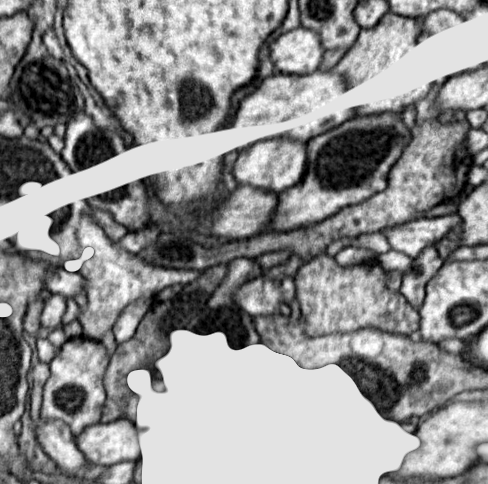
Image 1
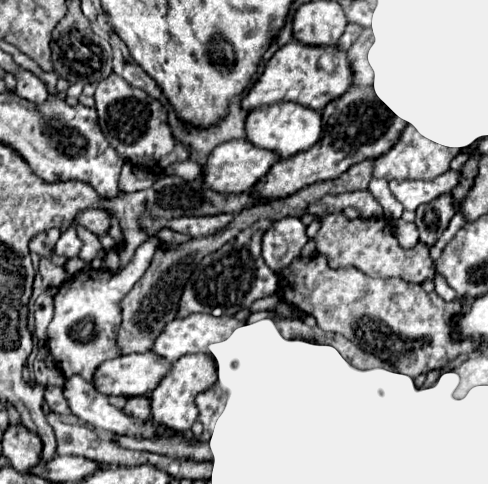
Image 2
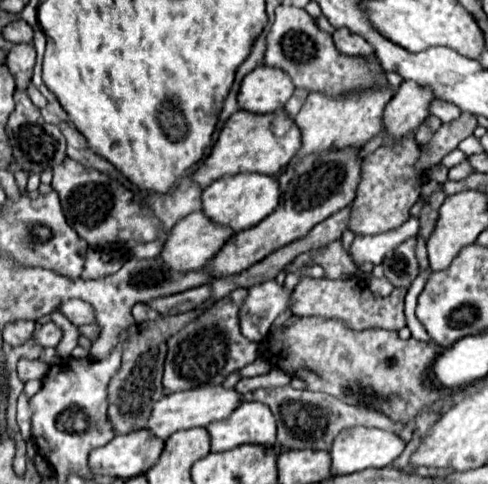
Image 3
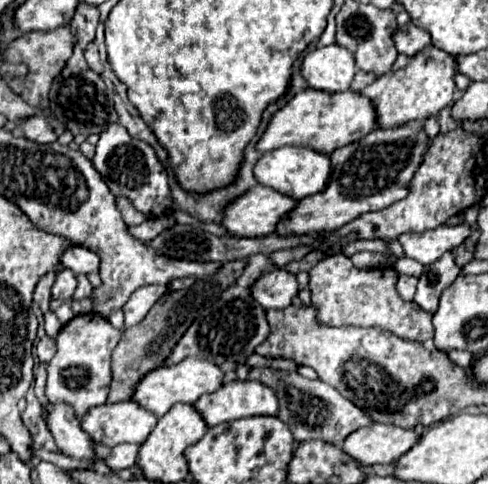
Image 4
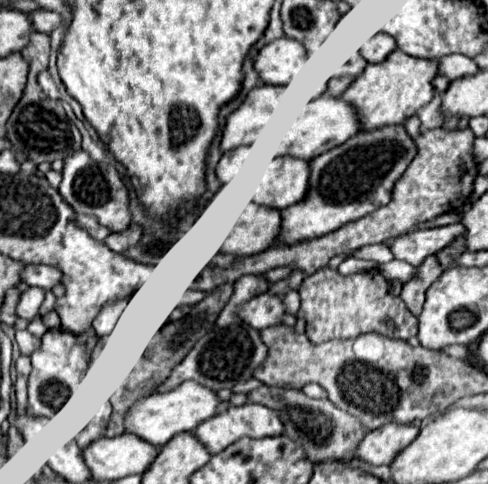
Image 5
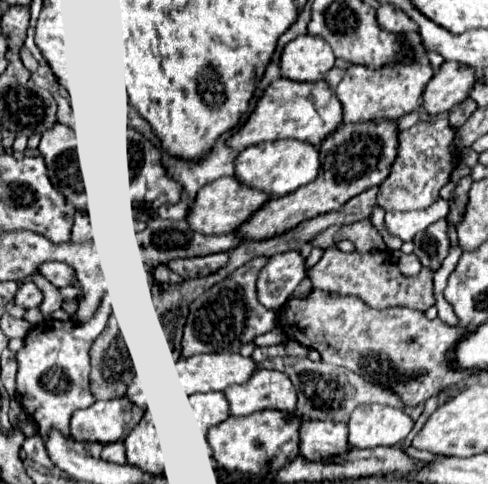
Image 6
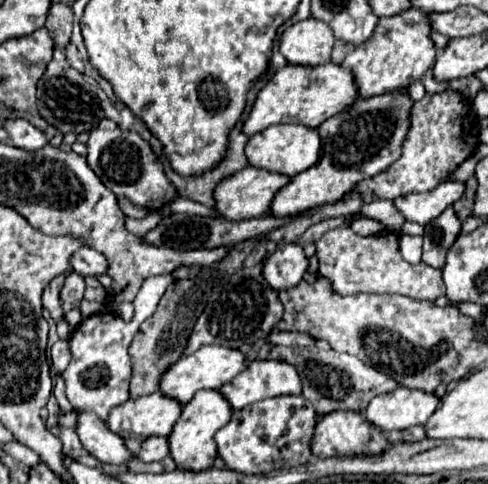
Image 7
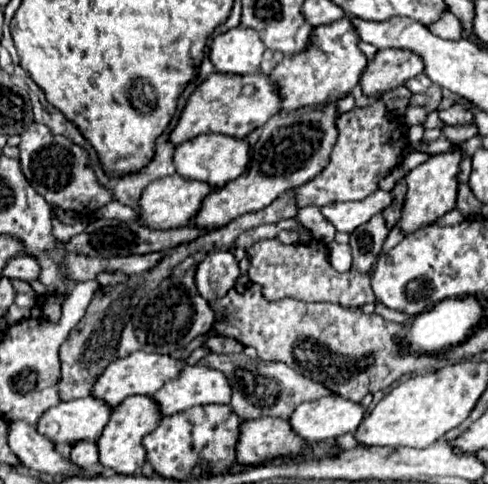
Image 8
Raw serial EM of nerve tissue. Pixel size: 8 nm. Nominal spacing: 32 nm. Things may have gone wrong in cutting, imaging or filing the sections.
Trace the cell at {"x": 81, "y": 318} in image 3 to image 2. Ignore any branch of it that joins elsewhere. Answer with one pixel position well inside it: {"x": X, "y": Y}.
{"x": 97, "y": 221}

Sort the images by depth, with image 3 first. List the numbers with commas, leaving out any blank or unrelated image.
3, 6, 2, 8, 7, 4, 1, 5

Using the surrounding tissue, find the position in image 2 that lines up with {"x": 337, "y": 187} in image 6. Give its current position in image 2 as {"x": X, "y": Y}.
{"x": 336, "y": 154}

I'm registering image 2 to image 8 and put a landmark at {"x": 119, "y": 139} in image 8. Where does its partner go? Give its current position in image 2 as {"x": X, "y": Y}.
{"x": 196, "y": 98}

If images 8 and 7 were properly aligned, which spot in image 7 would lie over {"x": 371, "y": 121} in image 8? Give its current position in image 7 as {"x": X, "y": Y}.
{"x": 440, "y": 112}

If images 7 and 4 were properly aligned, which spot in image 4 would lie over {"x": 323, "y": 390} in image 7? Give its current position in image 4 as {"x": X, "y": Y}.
{"x": 301, "y": 417}

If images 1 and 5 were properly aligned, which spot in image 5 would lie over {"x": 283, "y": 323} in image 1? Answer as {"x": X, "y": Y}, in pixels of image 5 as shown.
{"x": 290, "y": 332}

